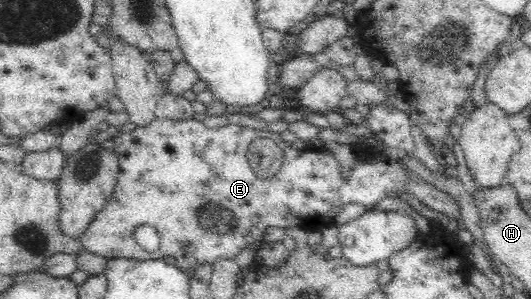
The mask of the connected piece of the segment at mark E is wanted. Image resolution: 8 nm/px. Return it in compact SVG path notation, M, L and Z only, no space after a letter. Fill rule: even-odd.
M389 102L370 108L363 123L381 141L383 147L358 147L358 161L345 180L341 176L341 166L331 152L326 149L293 149L290 143L281 142L280 134L268 130L256 131L237 125L209 129L202 121L194 118L177 122L155 118L147 126L137 126L129 133L120 133L118 137L112 138L115 143L114 154L119 164L117 183L113 195L89 223L85 233L79 237L79 242L83 244L83 249L107 259L168 259L179 270L193 274L195 267L201 264L212 265L217 259L234 259L241 249L252 248L257 241L263 240L267 227L280 227L283 230L303 228L316 232L319 227L331 225L333 217L347 203L359 203L366 209L371 209L384 197L398 197L399 191L405 192L407 175L411 175L411 171L401 161L406 157L413 157L412 124L407 112L397 109ZM259 137L278 141L284 153L281 169L267 179L255 175L247 157L251 141ZM145 224L152 225L160 237L159 249L151 253L145 251L134 238L135 229ZM185 243L190 245L187 251L181 248Z

